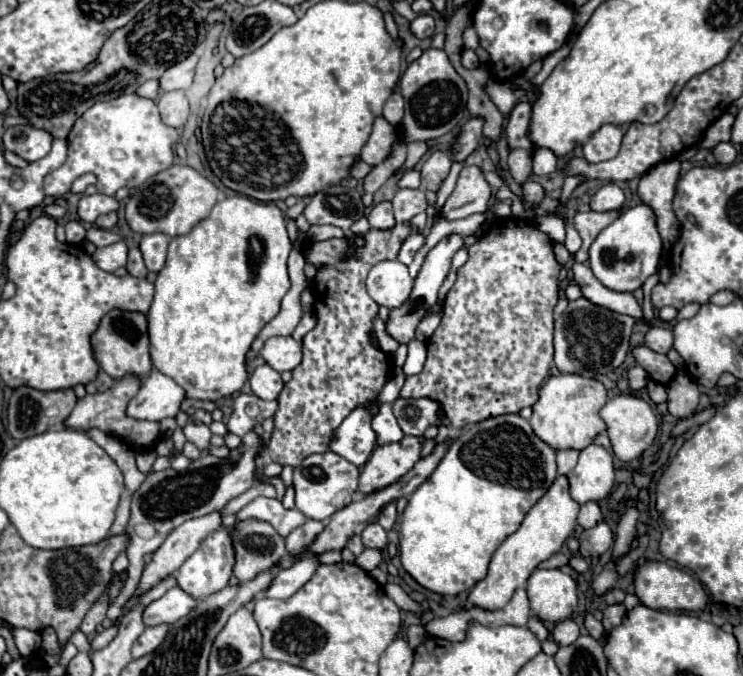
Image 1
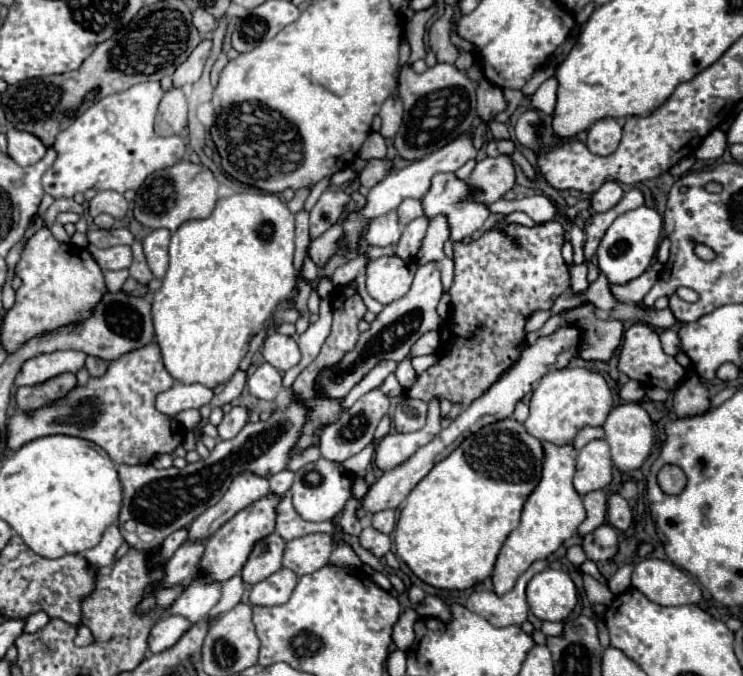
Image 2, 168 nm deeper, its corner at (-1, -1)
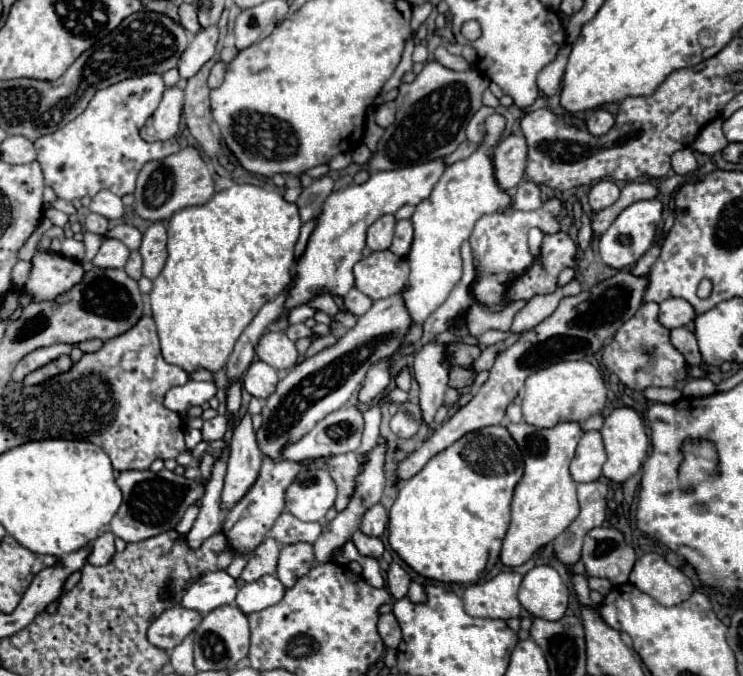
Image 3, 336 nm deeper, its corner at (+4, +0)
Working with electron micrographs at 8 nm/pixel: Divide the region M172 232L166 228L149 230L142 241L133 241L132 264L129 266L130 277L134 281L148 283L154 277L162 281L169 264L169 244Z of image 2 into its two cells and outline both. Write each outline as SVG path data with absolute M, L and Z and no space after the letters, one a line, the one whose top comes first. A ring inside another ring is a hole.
M166 228L149 230L142 240L142 248L153 276L162 281L169 264L169 244L172 232Z
M135 240L133 241L133 244L130 244L130 247L132 250L132 264L130 264L128 269L130 277L134 278L134 281L142 282L142 285L148 285L154 276L149 269L149 265L142 248L142 241Z

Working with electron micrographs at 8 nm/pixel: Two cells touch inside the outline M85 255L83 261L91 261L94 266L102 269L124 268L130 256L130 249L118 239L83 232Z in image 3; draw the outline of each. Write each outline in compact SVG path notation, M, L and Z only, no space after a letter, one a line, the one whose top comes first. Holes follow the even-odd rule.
M83 232L83 242L85 246L85 255L83 261L91 261L96 256L96 252L98 251L100 245L102 245L104 237L95 233Z
M104 237L103 243L91 263L102 269L124 268L126 262L128 262L130 252L130 249L122 241Z

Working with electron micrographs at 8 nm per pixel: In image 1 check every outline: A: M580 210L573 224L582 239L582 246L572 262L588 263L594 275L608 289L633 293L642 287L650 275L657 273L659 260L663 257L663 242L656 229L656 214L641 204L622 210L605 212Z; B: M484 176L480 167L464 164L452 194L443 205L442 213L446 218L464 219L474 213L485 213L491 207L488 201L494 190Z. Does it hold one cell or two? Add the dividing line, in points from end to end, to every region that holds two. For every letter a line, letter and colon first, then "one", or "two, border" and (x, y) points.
A: two, border (621, 210), (589, 245), (587, 262)
B: one

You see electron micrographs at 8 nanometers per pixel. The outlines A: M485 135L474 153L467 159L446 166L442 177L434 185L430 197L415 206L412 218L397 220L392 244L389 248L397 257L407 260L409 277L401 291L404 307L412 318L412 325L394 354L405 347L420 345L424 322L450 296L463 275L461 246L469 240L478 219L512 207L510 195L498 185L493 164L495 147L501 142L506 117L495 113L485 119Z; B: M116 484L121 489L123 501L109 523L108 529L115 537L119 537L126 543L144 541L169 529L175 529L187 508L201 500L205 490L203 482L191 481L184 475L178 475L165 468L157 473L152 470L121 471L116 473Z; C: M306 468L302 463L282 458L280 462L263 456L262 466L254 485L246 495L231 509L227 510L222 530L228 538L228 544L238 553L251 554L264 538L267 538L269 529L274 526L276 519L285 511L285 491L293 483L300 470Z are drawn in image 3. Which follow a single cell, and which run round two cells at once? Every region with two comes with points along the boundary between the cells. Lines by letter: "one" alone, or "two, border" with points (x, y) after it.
A: two, border (409, 219), (413, 232), (411, 244), (405, 258)
B: one
C: one

